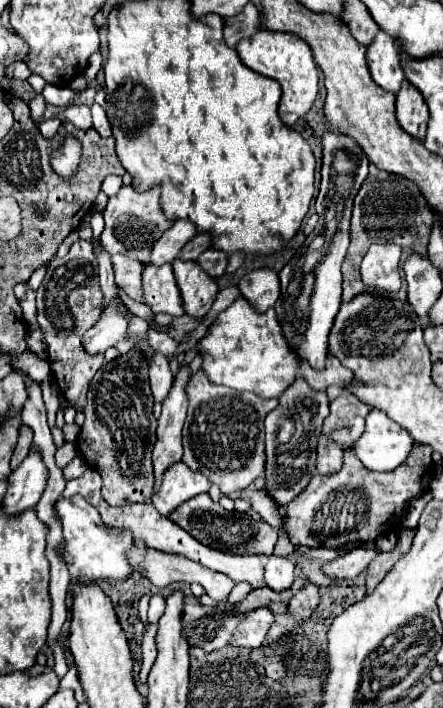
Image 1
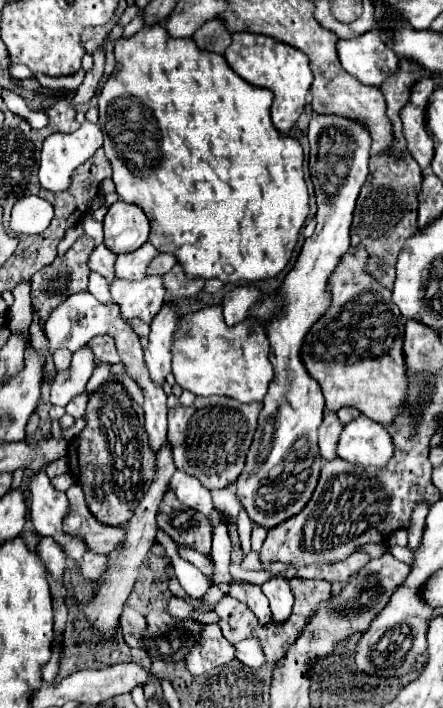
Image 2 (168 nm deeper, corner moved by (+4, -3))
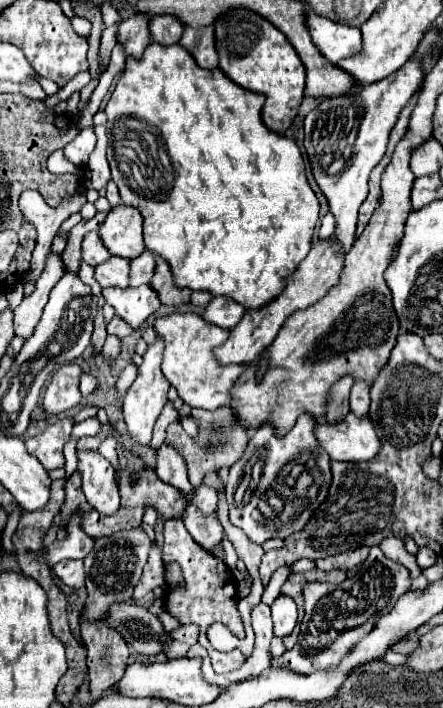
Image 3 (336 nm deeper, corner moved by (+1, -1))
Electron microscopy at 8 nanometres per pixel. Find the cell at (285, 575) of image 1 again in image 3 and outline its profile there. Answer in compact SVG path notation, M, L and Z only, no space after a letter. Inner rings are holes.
M279 594L275 602L271 604L271 616L273 616L273 628L275 636L287 636L293 632L297 624L297 606L293 598L287 598L285 594Z

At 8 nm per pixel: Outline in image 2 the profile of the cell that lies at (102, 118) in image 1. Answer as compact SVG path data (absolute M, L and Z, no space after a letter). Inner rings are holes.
M88 120L80 126L80 130L72 132L72 134L54 134L54 138L48 136L44 142L44 148L42 148L42 158L39 159L38 178L42 188L52 192L64 191L64 188L70 184L72 172L80 164L84 164L100 146L102 146L102 132L96 124L92 124Z

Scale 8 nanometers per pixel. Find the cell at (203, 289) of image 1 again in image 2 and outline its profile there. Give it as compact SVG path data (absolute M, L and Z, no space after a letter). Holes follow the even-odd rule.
M164 306L160 314L150 324L150 342L144 348L144 362L150 374L150 380L156 386L162 386L170 372L170 346L176 330L176 318L180 314L174 306Z

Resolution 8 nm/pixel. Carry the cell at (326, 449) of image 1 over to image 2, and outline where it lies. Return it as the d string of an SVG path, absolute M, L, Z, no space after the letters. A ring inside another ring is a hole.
M326 412L324 422L318 430L318 444L320 444L320 454L324 460L334 460L336 458L336 440L342 432L342 424L336 416L336 412Z

